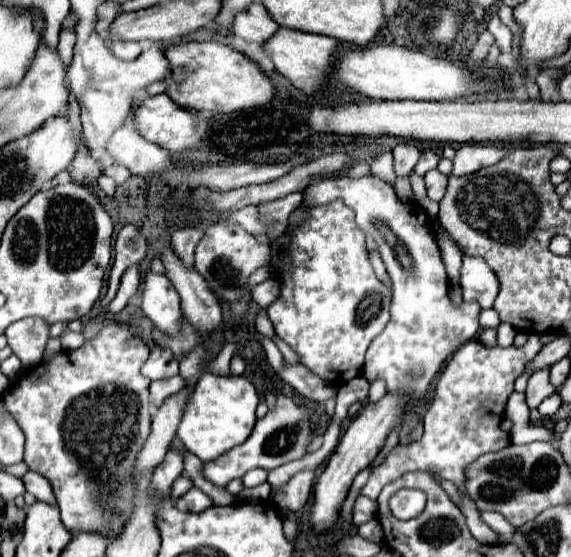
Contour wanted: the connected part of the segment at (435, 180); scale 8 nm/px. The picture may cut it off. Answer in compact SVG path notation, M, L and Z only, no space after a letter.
M434 168L434 170L426 172L424 180L426 180L428 198L430 198L430 200L434 200L434 202L442 200L442 196L446 194L446 184L448 184L448 178L446 178L440 170L436 170L436 168Z

